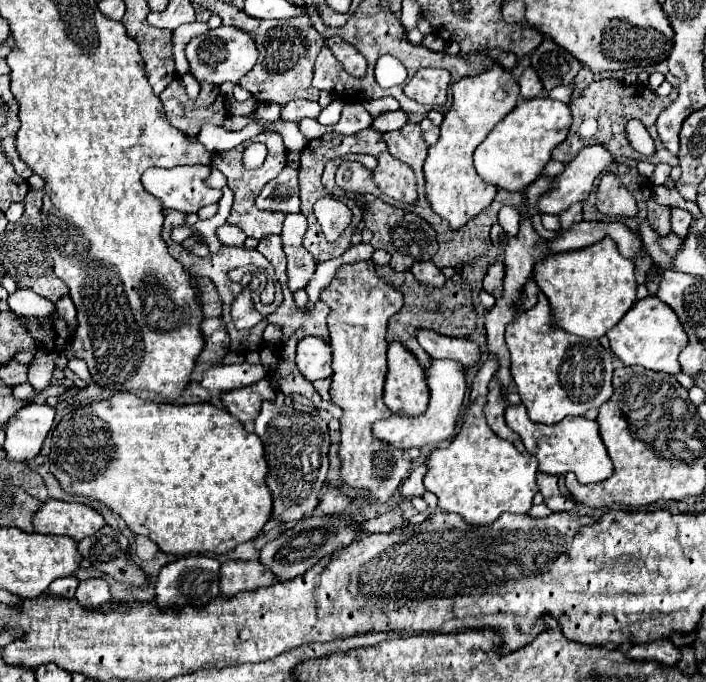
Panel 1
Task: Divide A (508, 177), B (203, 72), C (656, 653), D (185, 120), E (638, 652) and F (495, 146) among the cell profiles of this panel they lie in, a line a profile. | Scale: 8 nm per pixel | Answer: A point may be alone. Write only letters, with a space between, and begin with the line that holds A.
A F
B
C E
D

